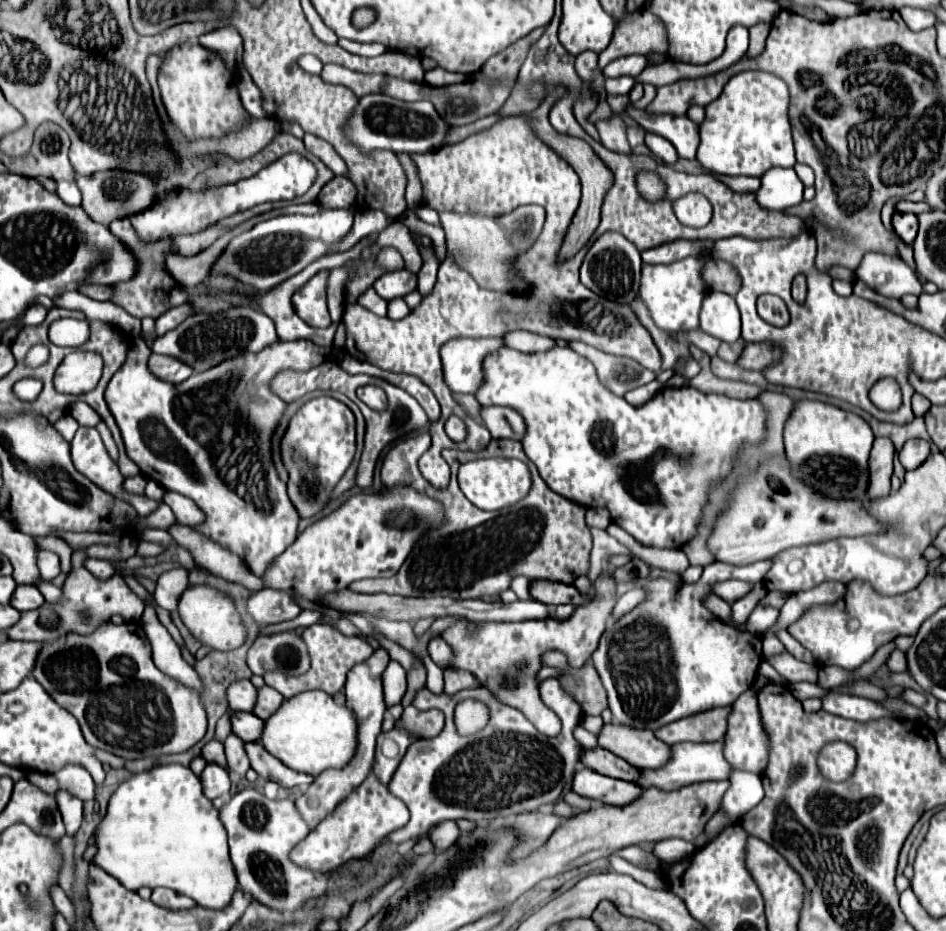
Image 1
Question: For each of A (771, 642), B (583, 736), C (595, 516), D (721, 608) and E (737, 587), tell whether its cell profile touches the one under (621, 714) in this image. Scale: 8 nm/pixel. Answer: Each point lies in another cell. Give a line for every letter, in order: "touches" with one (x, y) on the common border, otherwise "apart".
A: touches (762, 646)
B: apart
C: apart
D: touches (710, 611)
E: touches (729, 579)

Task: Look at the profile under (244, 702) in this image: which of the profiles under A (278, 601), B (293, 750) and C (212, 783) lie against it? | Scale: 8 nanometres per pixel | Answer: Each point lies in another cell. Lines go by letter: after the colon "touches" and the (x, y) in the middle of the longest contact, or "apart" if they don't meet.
A: apart
B: apart
C: apart

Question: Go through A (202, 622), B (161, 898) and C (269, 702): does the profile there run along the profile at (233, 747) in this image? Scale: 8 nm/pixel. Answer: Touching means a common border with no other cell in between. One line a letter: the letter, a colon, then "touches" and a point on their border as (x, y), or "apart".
A: apart
B: apart
C: apart

